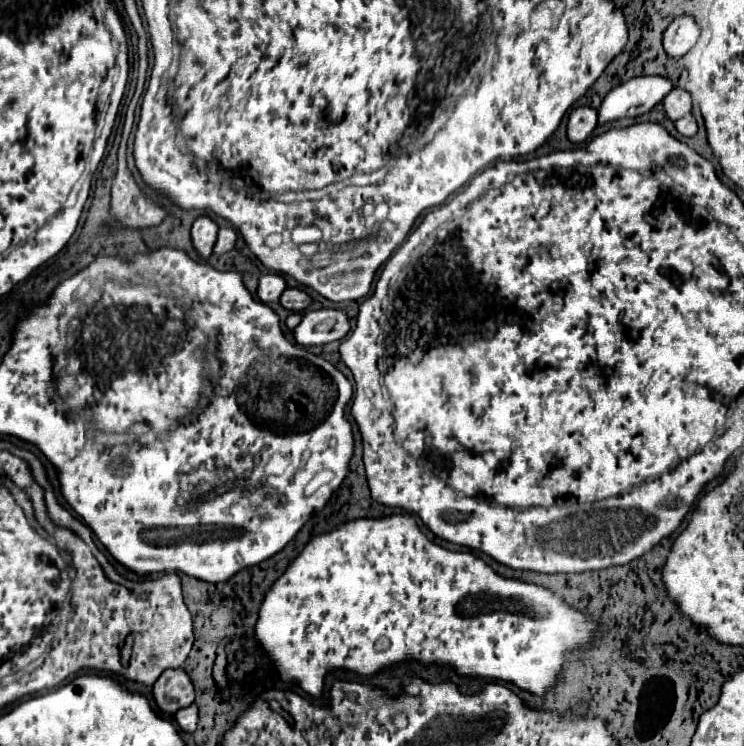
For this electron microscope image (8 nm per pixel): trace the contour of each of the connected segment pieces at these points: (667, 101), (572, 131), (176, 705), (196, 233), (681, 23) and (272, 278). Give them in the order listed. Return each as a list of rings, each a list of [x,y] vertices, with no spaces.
[[[674,88],[674,90],[662,100],[662,104],[664,104],[664,110],[666,110],[666,114],[668,114],[668,118],[670,118],[672,122],[676,122],[678,118],[690,114],[690,110],[692,110],[690,92],[686,92],[684,88]]]
[[[578,106],[568,116],[568,138],[574,144],[582,144],[590,138],[598,124],[598,112],[590,106]]]
[[[182,668],[164,670],[154,684],[154,698],[162,712],[174,714],[194,702],[194,684]]]
[[[200,216],[194,222],[194,226],[192,226],[192,242],[194,242],[194,248],[198,250],[198,254],[202,258],[208,258],[212,254],[216,236],[218,236],[218,224],[212,218]]]
[[[692,16],[676,18],[664,32],[664,50],[672,58],[682,58],[698,40],[700,26]]]
[[[266,274],[258,284],[258,298],[262,302],[276,302],[286,290],[286,278],[282,274]]]

